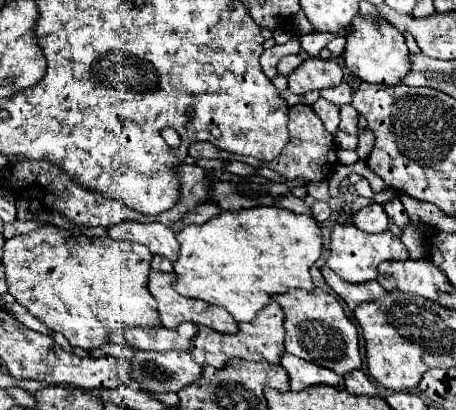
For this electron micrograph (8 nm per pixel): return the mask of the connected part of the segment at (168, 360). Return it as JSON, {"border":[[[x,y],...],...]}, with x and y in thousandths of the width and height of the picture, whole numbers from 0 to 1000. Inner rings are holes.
{"border":[[[296,859],[287,873],[292,946],[331,956],[393,956],[441,927],[445,898],[414,859]]]}

